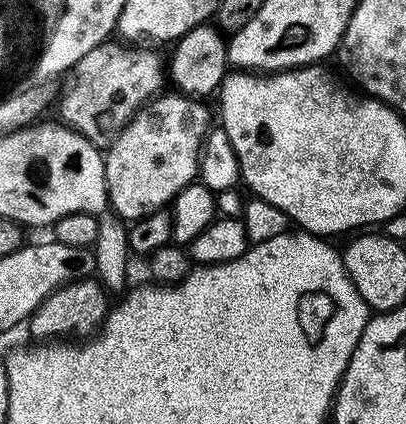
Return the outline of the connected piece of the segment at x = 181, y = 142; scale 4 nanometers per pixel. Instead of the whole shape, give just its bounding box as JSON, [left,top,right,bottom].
[103,91,213,223]

